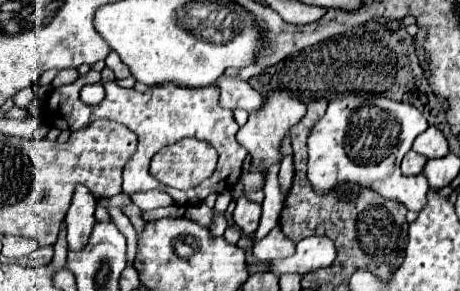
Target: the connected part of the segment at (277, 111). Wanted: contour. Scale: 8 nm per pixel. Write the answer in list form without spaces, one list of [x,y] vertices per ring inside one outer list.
[[[276,91],[276,93],[270,93],[266,97],[264,107],[256,113],[250,113],[248,123],[244,127],[240,127],[236,139],[244,149],[248,149],[248,153],[252,157],[252,165],[262,169],[264,179],[268,175],[268,169],[282,161],[282,157],[284,157],[280,153],[282,151],[282,141],[284,141],[284,137],[290,135],[290,127],[294,127],[294,123],[302,121],[302,115],[306,115],[306,105],[302,101],[290,97],[288,93]]]

